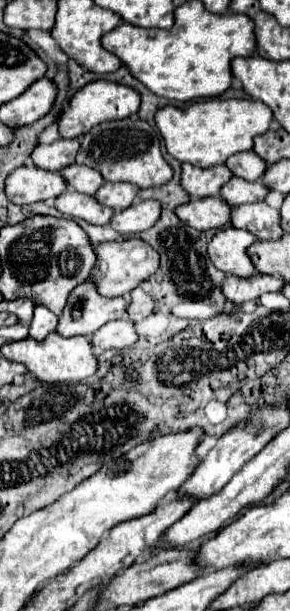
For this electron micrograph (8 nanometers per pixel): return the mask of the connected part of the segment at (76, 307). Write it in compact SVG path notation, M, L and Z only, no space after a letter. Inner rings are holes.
M84 281L70 293L66 309L60 315L56 333L62 337L74 337L74 335L90 337L108 321L126 319L128 317L126 305L128 301L124 297L114 299L102 297L98 295L92 281Z

